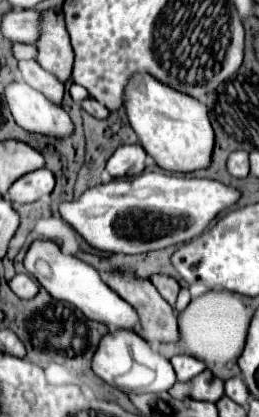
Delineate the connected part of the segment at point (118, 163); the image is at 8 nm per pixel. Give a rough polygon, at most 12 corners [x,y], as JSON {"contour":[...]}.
{"contour":[[141,144],[121,146],[105,170],[111,178],[137,176],[145,170]]}

